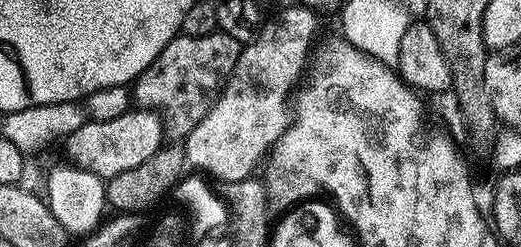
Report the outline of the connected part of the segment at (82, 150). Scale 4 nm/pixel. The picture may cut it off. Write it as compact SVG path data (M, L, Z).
M131 109L120 117L112 117L112 121L87 121L82 128L72 132L68 142L71 153L78 158L75 160L103 181L124 173L124 169L136 169L136 165L144 165L152 153L164 146L164 119L157 110L138 110L142 111Z

